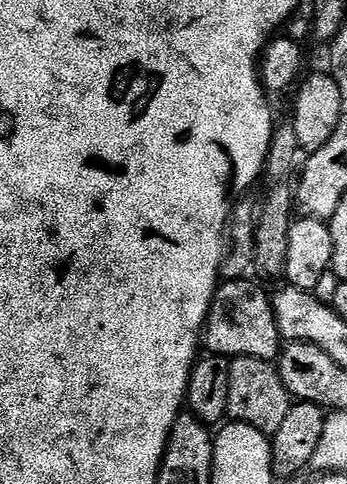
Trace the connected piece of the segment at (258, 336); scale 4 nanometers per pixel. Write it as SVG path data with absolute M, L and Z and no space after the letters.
M245 277L243 279L230 279L221 282L216 289L216 296L212 299L212 307L208 310L208 322L204 324L202 332L202 347L205 352L214 355L223 355L225 357L239 357L241 355L249 355L255 359L266 359L269 361L275 360L279 356L282 350L282 340L280 337L280 330L276 324L276 318L274 317L274 309L272 307L272 295L269 292L264 292L262 288L256 283L251 283L251 278Z

